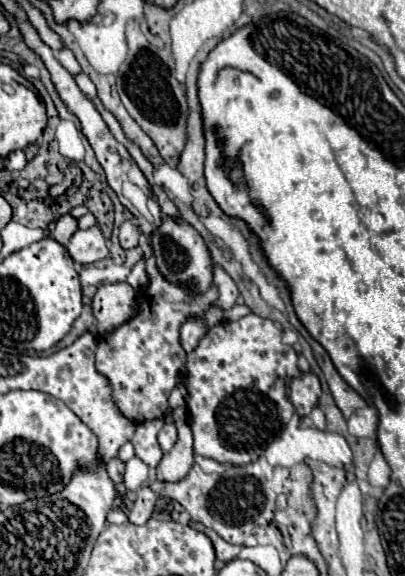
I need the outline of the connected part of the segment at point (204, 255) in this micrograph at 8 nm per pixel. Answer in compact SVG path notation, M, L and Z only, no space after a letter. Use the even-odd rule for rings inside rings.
M164 216L162 226L154 230L152 248L154 248L156 262L158 262L158 270L162 272L166 280L176 282L176 284L194 286L198 292L208 290L208 286L212 284L212 258L210 258L210 252L202 236L190 224L186 224L184 220L174 222L172 218Z

